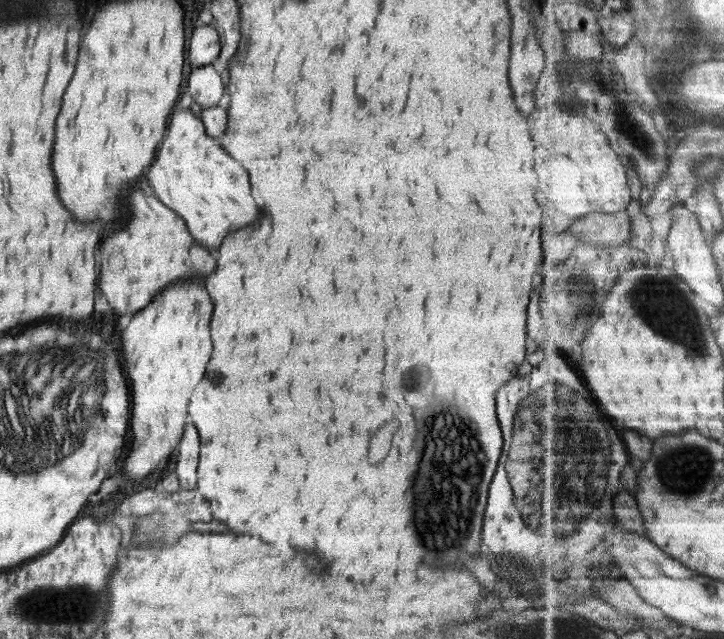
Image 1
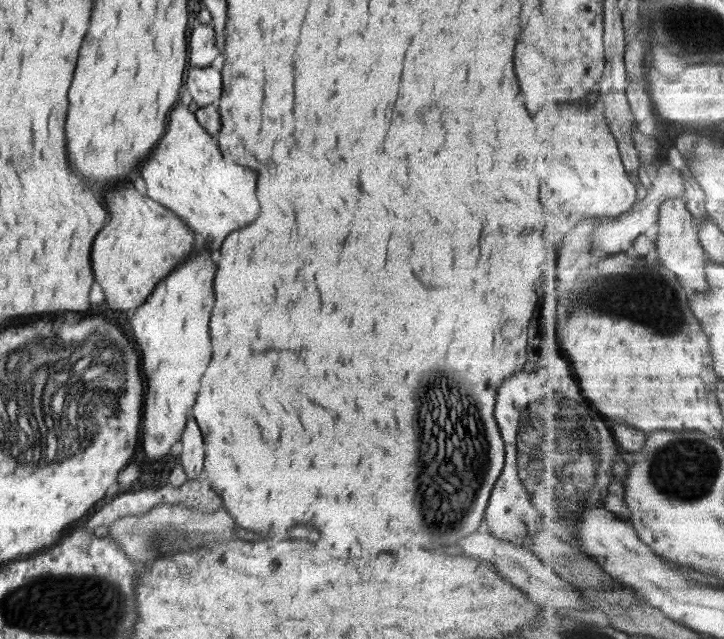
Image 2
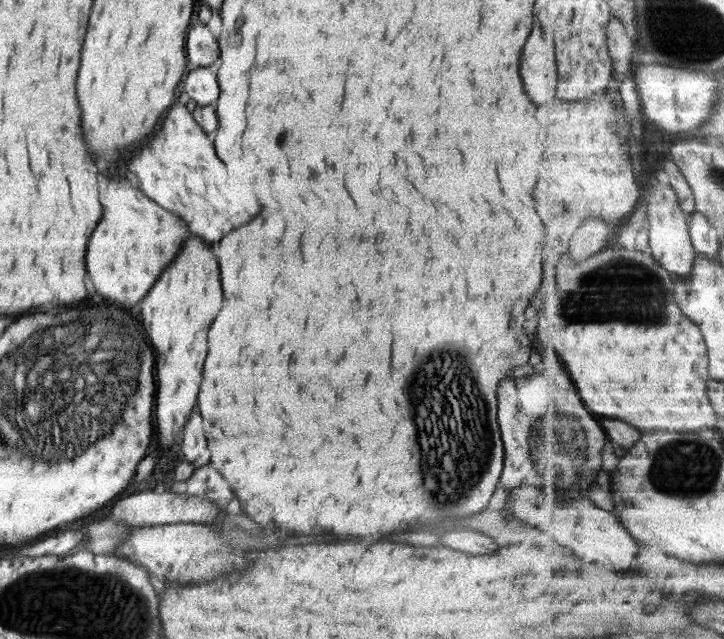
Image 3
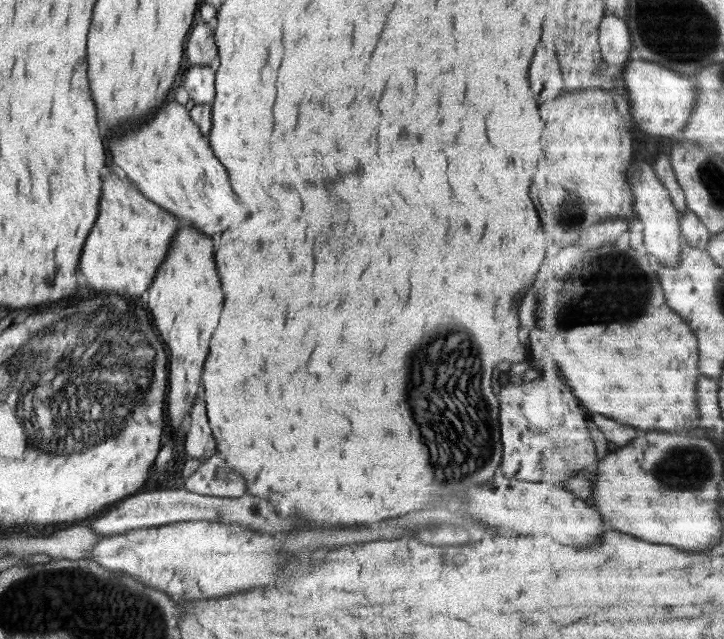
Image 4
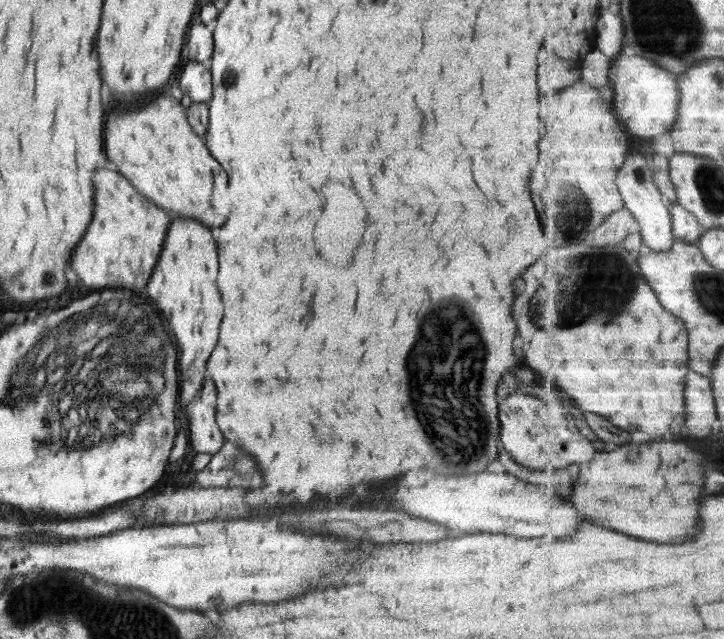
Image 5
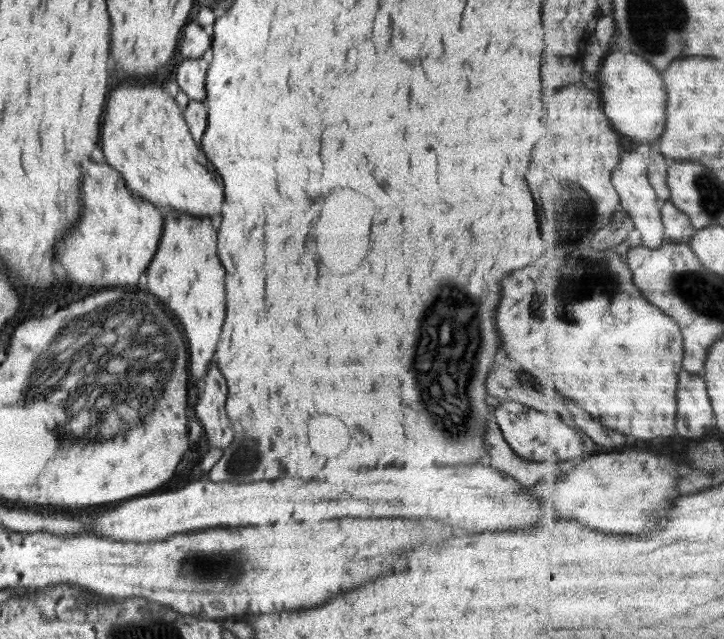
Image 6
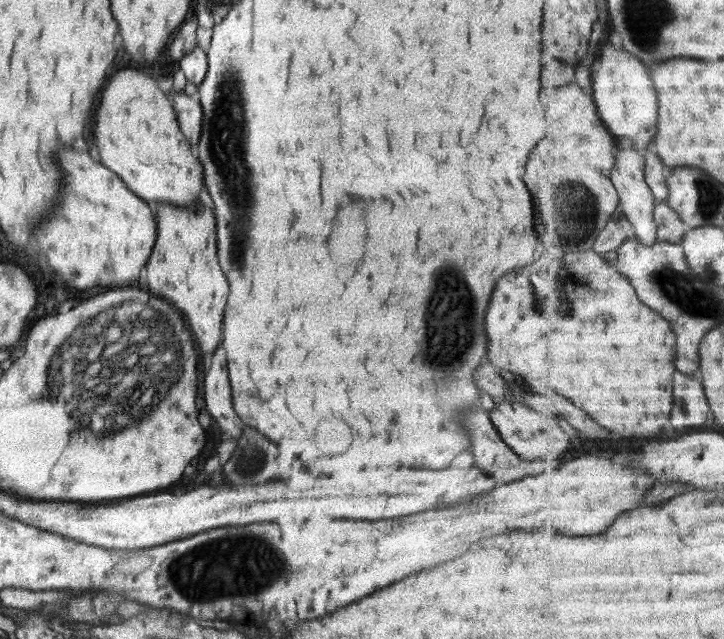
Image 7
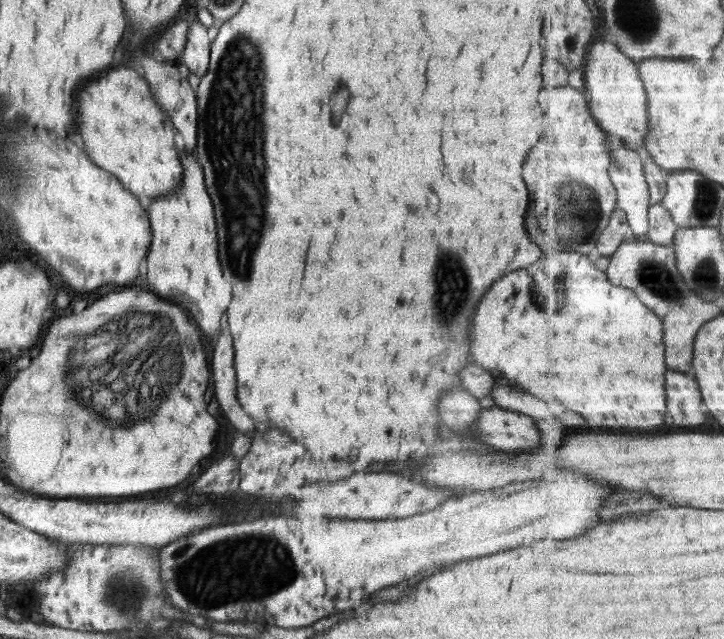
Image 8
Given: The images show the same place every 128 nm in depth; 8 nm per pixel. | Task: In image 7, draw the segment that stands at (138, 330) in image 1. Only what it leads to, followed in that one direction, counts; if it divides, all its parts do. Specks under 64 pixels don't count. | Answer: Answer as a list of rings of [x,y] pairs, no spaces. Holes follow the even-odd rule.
[[[154,205],[158,238],[150,262],[146,266],[146,282],[150,292],[168,298],[182,310],[190,330],[196,336],[200,354],[206,356],[216,350],[222,336],[222,318],[228,298],[228,282],[220,270],[216,256],[216,218],[206,206],[178,208]]]

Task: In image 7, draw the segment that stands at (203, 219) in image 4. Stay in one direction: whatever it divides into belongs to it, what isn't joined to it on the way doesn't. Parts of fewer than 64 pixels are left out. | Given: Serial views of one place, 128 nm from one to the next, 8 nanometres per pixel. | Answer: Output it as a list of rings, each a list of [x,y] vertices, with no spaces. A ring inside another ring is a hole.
[[[142,69],[142,72],[136,72],[136,70],[124,70],[124,72],[118,72],[118,74],[114,74],[106,84],[104,84],[104,88],[102,88],[102,94],[100,94],[100,104],[98,104],[98,108],[96,108],[96,114],[94,114],[94,140],[96,140],[96,146],[98,150],[100,150],[100,154],[98,154],[98,158],[100,158],[99,162],[101,162],[107,169],[113,170],[124,182],[126,182],[126,186],[134,192],[134,194],[138,194],[140,198],[143,198],[146,200],[146,202],[156,202],[157,205],[158,202],[168,202],[168,204],[176,204],[176,206],[184,206],[184,208],[190,208],[190,206],[198,206],[200,204],[200,190],[202,190],[202,186],[204,186],[204,174],[202,174],[202,164],[200,164],[200,160],[198,158],[194,158],[192,156],[192,149],[190,148],[190,144],[187,142],[187,139],[184,137],[184,133],[182,133],[182,129],[180,129],[180,125],[178,122],[178,117],[176,117],[176,111],[174,111],[173,106],[173,98],[170,97],[170,95],[166,95],[156,83],[156,80],[153,76],[151,76],[147,70],[144,72],[145,69]]]

